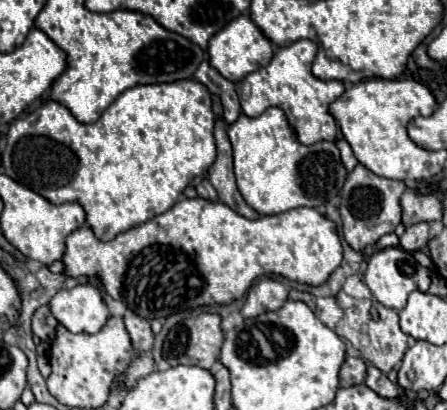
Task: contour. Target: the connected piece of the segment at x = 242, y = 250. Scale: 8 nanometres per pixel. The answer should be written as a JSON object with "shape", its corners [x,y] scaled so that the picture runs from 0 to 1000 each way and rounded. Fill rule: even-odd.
{"shape":[[[434,483],[394,493],[376,517],[322,541],[318,551],[273,566],[246,590],[224,590],[197,551],[166,561],[148,580],[139,639],[143,673],[219,678],[233,712],[255,732],[277,737],[286,756],[300,756],[300,766],[327,780],[367,780],[389,761],[537,732],[564,688],[591,668],[622,668],[671,693],[716,698],[761,649],[765,595],[752,546],[711,522],[702,507],[658,507],[582,537],[555,537],[497,493]]]}

